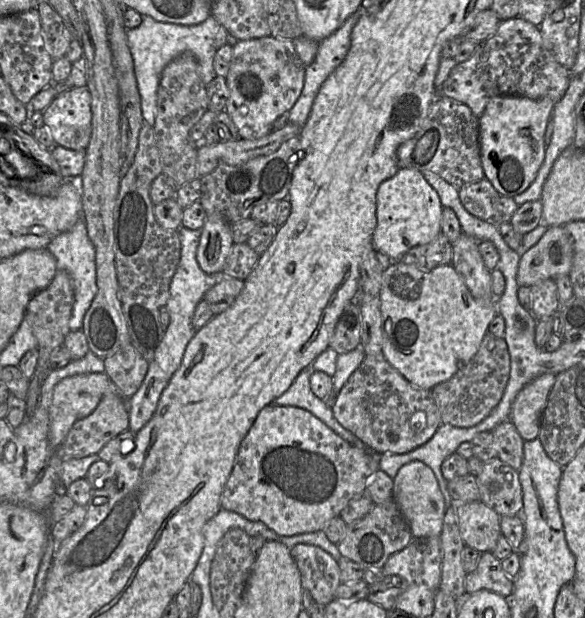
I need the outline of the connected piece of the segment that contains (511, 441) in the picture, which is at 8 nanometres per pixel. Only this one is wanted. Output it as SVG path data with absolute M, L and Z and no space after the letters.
M511 420L500 423L492 431L495 450L498 458L519 470L524 459L524 442L516 426Z

